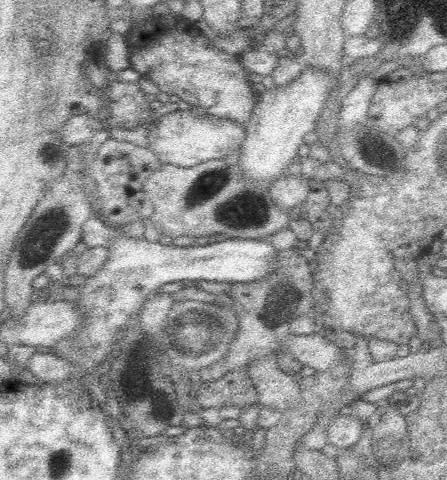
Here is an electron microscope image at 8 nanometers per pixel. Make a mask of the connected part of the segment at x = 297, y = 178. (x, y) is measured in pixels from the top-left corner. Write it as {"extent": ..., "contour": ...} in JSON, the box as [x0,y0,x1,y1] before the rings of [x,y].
{"extent":[269,173,310,210],"contour":[[[289,173],[277,176],[274,182],[269,184],[271,198],[280,207],[290,210],[298,204],[306,201],[310,191],[309,180],[304,175],[291,175]]]}

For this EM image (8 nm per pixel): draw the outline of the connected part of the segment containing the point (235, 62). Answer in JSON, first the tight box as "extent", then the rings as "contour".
{"extent":[127,13,257,126],"contour":[[[177,13],[165,17],[154,16],[146,19],[140,26],[128,30],[127,43],[130,51],[129,63],[142,77],[152,80],[161,92],[175,94],[184,102],[182,106],[206,109],[208,114],[220,119],[232,120],[245,126],[255,108],[257,95],[252,89],[252,75],[239,61],[239,46],[216,43],[206,36],[195,23]]]}

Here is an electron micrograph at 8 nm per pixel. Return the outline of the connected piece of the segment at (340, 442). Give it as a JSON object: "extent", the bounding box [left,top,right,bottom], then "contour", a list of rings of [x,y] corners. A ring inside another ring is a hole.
{"extent":[326,415,366,451],"contour":[[[336,415],[326,430],[327,442],[334,444],[339,451],[350,448],[366,427],[365,420],[359,417]]]}

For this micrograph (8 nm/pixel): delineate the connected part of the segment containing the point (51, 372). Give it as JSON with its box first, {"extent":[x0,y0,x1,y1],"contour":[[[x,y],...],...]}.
{"extent":[23,352,77,384],"contour":[[[35,352],[23,367],[27,368],[44,384],[63,381],[64,378],[67,379],[75,375],[74,370],[77,372],[74,365],[64,360],[64,358],[58,358],[54,353],[38,354],[38,352]]]}

